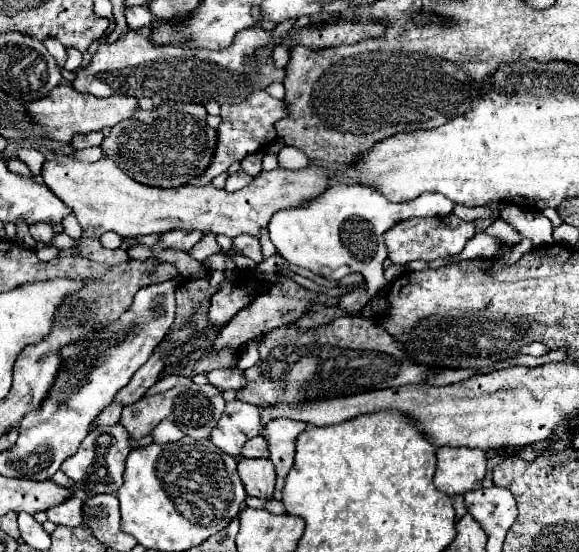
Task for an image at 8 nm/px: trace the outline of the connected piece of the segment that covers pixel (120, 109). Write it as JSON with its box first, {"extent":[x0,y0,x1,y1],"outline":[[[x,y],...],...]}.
{"extent":[26,85,138,143],"outline":[[[58,85],[48,97],[26,103],[28,117],[32,117],[32,121],[36,121],[36,125],[44,129],[44,139],[64,143],[68,143],[76,133],[90,133],[90,131],[102,131],[104,127],[114,127],[118,121],[132,117],[136,107],[138,105],[134,97],[124,95],[92,97],[90,93],[78,93],[76,89],[72,89],[72,85]]]}

